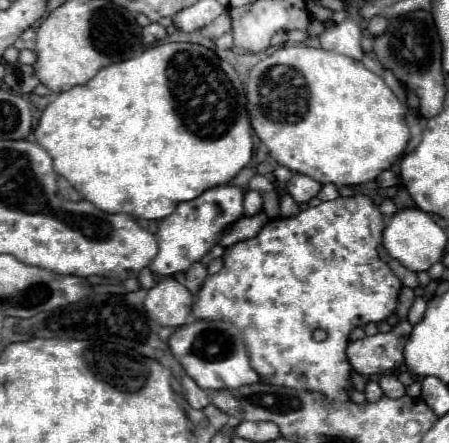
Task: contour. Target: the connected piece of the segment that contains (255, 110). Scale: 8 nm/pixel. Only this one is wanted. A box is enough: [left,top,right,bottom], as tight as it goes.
[246,44,410,186]

